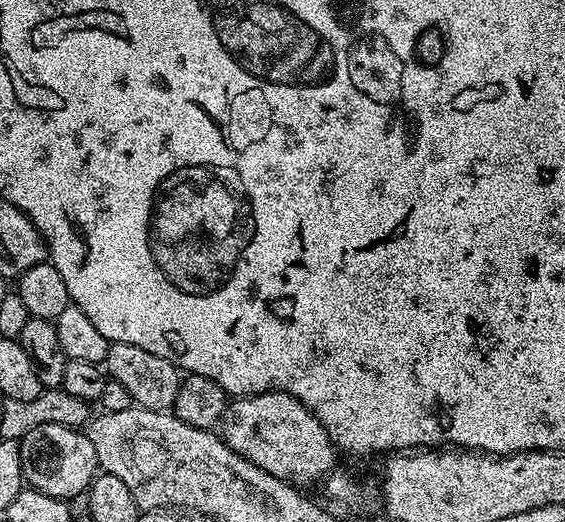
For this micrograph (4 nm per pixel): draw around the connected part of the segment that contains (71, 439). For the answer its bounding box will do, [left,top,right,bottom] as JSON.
[18,424,100,502]

